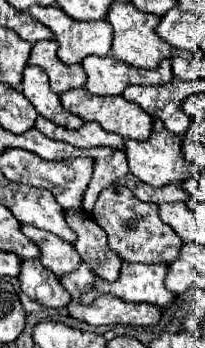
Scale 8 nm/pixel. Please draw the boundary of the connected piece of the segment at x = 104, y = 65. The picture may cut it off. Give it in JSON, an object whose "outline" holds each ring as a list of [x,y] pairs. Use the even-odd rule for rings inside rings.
{"outline":[[[87,56],[81,66],[87,72],[85,88],[93,94],[121,94],[131,84],[143,84],[143,86],[157,86],[157,84],[169,84],[175,76],[171,70],[171,60],[163,60],[159,68],[155,70],[143,70],[135,66],[127,66],[125,62],[105,56]]]}

